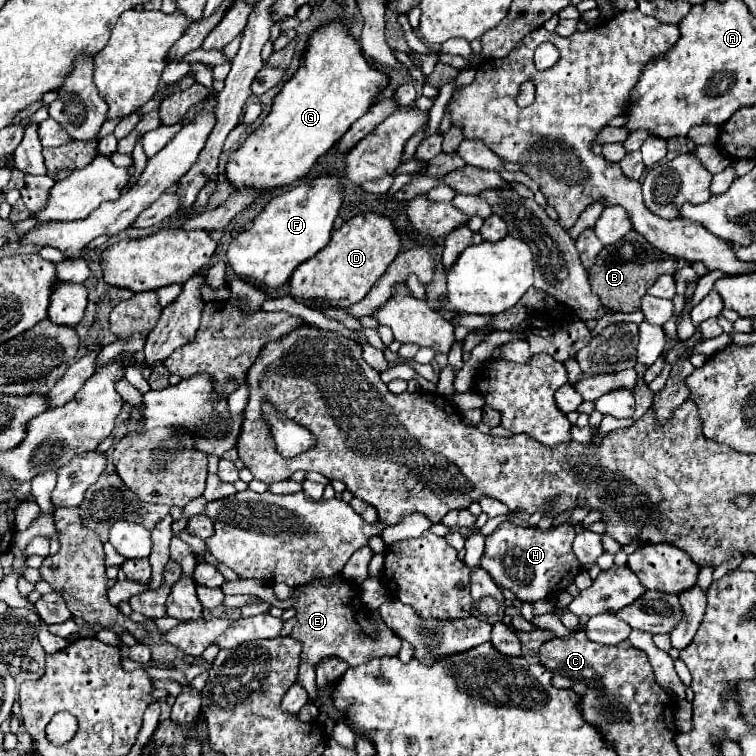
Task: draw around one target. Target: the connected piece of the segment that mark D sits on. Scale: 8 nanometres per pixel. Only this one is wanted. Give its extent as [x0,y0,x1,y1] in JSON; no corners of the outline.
[289,212,401,308]

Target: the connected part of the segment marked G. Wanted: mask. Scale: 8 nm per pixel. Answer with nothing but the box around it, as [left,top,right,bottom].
[225,22,389,190]

